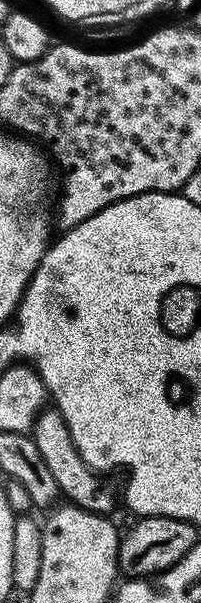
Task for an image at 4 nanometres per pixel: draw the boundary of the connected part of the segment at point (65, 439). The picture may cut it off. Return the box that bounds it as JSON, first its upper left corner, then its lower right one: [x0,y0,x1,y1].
[32,408,114,515]

